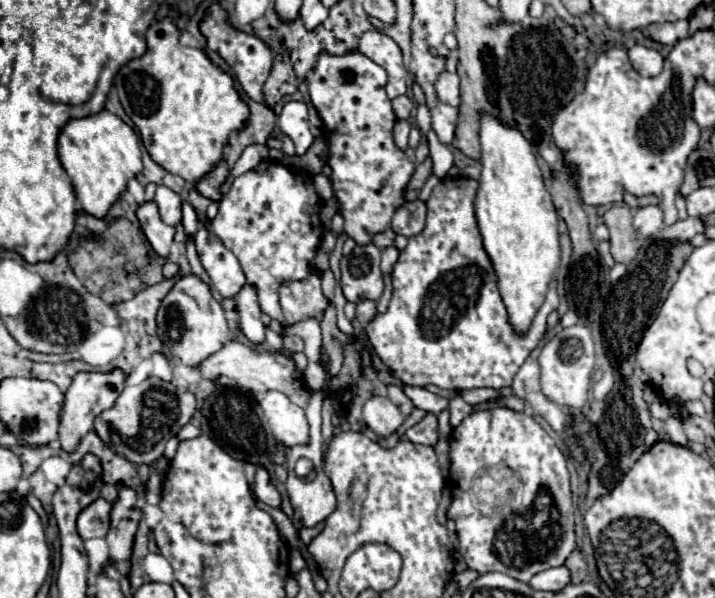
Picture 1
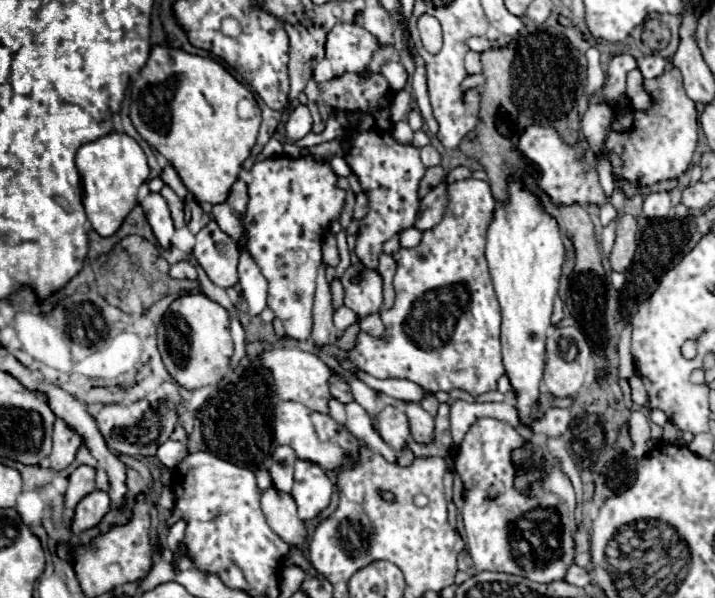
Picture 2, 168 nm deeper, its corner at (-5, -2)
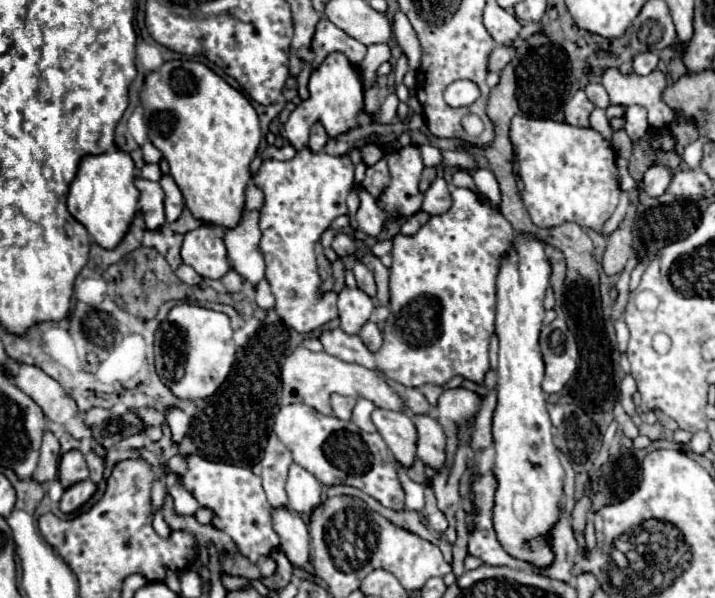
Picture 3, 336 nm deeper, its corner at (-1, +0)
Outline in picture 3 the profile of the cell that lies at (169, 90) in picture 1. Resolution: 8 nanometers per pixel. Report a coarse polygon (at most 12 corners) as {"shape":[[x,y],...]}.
{"shape":[[199,61],[139,93],[195,219],[239,225],[259,117]]}

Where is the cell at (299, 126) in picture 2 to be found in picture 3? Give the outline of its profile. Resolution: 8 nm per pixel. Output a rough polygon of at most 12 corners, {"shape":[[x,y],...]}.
{"shape":[[343,53],[309,77],[309,99],[285,123],[307,147],[313,123],[329,137],[359,127],[363,79]]}

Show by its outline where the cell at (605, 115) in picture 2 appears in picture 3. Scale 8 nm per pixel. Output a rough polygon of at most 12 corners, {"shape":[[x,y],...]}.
{"shape":[[577,91],[565,105],[565,121],[589,127],[593,103]]}

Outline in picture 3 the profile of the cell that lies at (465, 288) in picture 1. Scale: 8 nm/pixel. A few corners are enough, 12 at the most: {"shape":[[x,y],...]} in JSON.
{"shape":[[473,191],[393,237],[391,317],[329,355],[407,387],[483,383],[517,235]]}

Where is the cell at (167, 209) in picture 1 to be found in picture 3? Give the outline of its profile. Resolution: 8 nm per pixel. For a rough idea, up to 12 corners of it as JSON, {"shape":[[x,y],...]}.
{"shape":[[171,175],[159,179],[165,191],[167,223],[179,219],[183,195]]}

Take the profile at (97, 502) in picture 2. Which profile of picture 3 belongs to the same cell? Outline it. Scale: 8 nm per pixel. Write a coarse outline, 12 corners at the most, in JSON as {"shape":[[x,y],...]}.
{"shape":[[91,479],[73,483],[59,501],[63,513],[81,507],[93,493]]}

